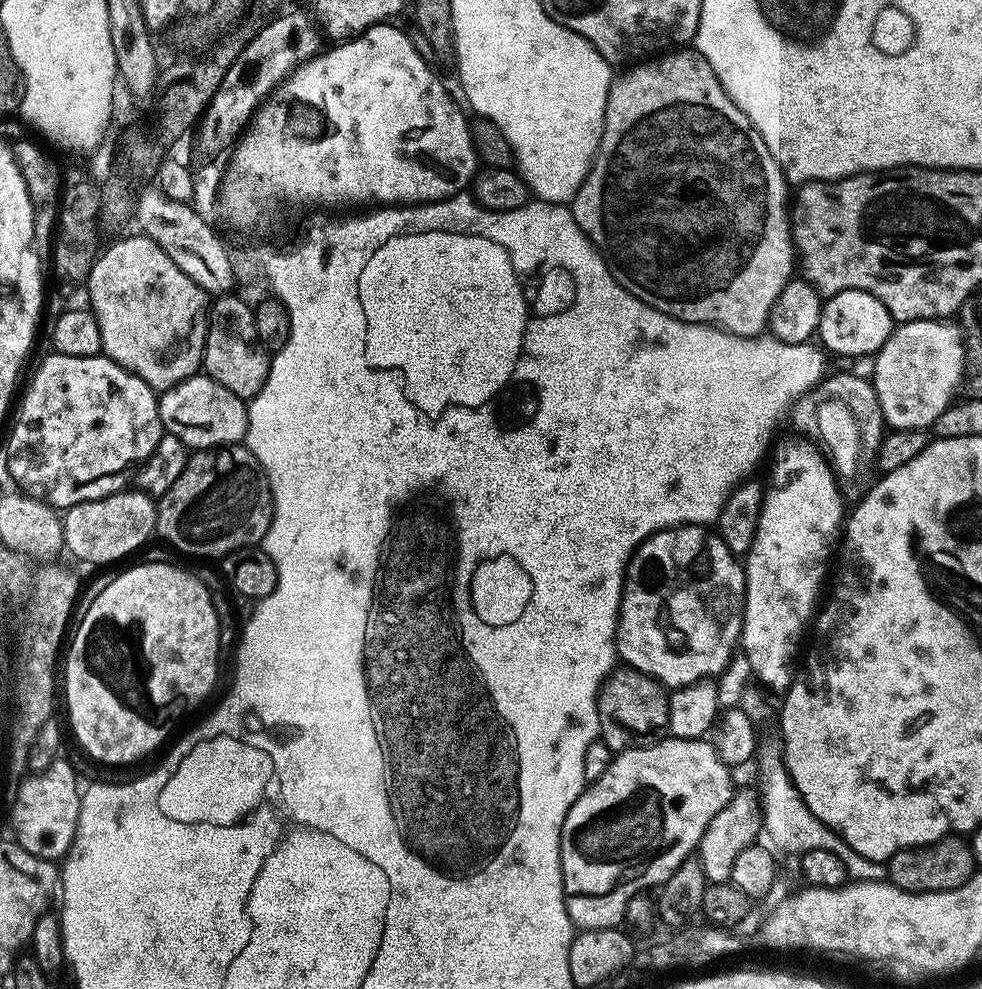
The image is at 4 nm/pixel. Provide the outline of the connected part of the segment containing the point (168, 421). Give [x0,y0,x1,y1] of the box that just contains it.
[159,374,248,450]

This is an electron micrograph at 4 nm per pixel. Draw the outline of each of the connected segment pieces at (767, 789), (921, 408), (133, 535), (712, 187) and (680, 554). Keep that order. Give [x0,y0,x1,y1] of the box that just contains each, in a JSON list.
[[756,741,887,882],[870,320,964,432],[63,490,157,564],[570,50,794,336],[616,524,744,690]]

